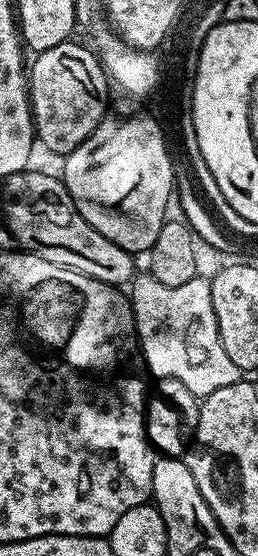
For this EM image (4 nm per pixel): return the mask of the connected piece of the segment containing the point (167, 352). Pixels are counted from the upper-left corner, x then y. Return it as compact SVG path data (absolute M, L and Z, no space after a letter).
M142 272L136 273L129 285L136 337L146 371L152 377L155 375L156 381L181 382L181 386L196 398L233 386L233 382L241 379L239 369L225 354L225 347L221 344L210 286L211 281L199 276L182 286L161 286L161 282Z

